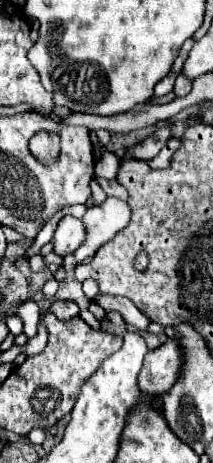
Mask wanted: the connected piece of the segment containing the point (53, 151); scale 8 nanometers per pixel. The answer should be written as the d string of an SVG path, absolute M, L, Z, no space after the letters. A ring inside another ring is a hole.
M40 131L29 141L31 153L45 165L51 165L59 155L60 141L57 132Z

